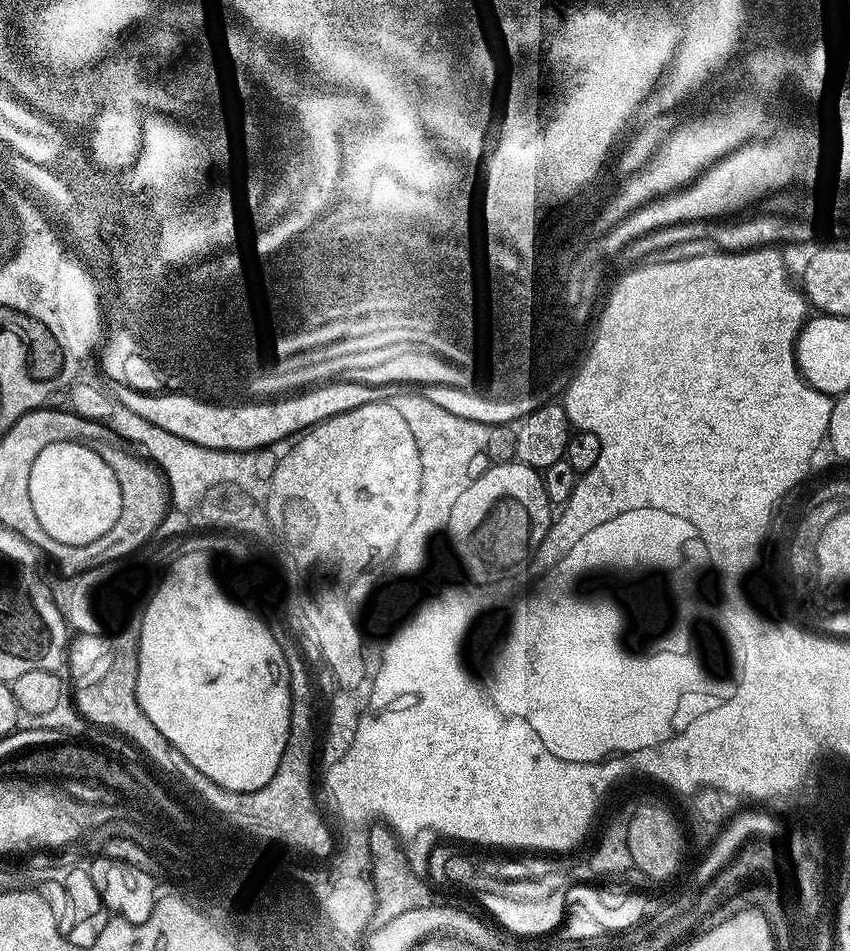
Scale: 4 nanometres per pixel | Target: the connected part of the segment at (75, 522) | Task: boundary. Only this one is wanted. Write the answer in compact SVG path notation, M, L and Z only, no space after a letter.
M63 440L46 446L46 450L42 450L38 458L34 458L34 466L30 466L27 499L32 507L31 515L35 523L40 523L39 531L45 531L50 537L69 543L70 546L86 546L88 542L101 538L117 521L122 508L122 491L110 466L102 460L95 447L74 440Z

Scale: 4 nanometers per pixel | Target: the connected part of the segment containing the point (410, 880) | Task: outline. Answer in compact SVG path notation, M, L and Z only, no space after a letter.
M373 823L367 829L369 834L371 881L374 891L374 908L369 927L376 931L386 926L391 919L406 914L409 910L421 909L439 903L439 896L414 872L403 848L400 846L395 829L387 824Z

